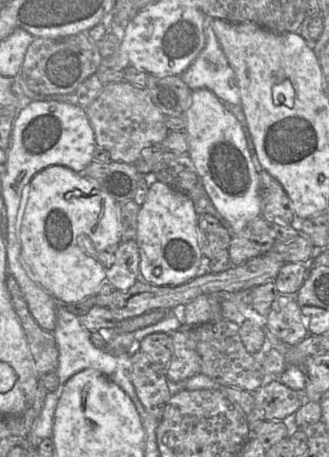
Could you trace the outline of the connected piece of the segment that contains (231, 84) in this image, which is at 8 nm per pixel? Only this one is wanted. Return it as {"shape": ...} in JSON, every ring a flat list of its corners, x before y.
{"shape":[[206,17,205,46,181,76,191,90,207,88,222,102,240,105,236,76,212,28,213,20]]}

